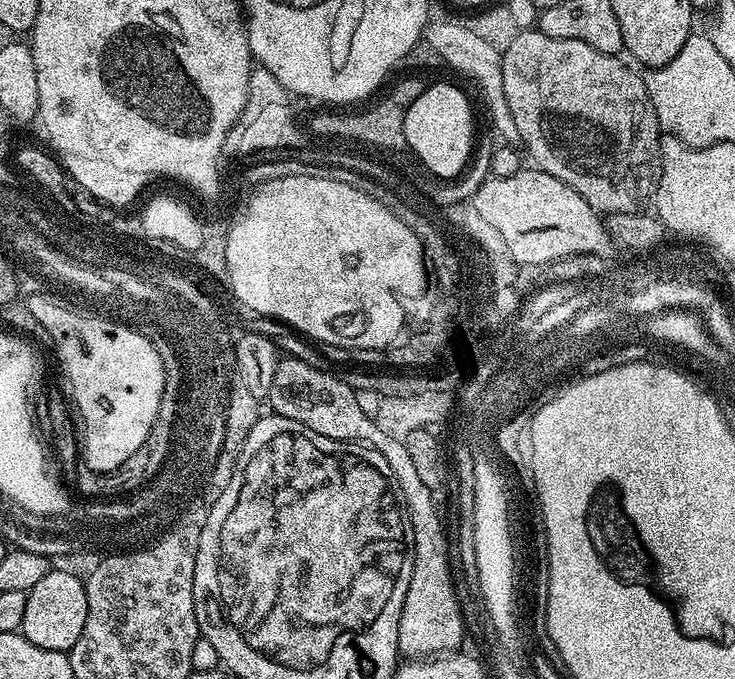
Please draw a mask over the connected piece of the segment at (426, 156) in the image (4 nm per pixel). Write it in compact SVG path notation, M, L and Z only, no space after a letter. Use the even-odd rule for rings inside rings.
M431 84L414 99L406 112L405 142L411 155L429 168L433 177L451 182L469 167L473 155L472 108L468 96L452 84Z

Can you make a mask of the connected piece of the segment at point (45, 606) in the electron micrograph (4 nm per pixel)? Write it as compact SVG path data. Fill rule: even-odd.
M50 570L38 586L29 590L26 598L26 618L22 635L42 650L71 652L78 634L86 626L86 590L84 580L62 570Z

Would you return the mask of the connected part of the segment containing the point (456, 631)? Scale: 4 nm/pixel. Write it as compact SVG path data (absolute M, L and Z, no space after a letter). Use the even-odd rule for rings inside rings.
M371 415L360 416L356 426L346 428L346 434L356 442L363 442L372 448L394 470L394 478L398 482L400 498L412 527L412 549L414 550L414 566L410 570L410 590L406 590L406 602L402 606L402 618L398 618L397 649L405 652L408 658L432 658L437 654L452 654L464 644L460 639L460 626L464 623L458 598L452 599L452 589L449 585L454 581L448 577L445 561L450 557L450 551L444 547L444 541L449 533L444 530L440 521L440 512L436 509L437 497L422 482L414 462L410 459L401 437L392 437L379 423L374 422Z

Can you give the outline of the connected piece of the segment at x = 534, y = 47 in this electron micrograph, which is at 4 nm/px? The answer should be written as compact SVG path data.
M520 30L502 50L505 109L518 126L520 144L535 167L566 182L601 214L634 213L659 189L662 135L643 75L623 64L620 56L602 54L581 40L550 38L539 30Z

